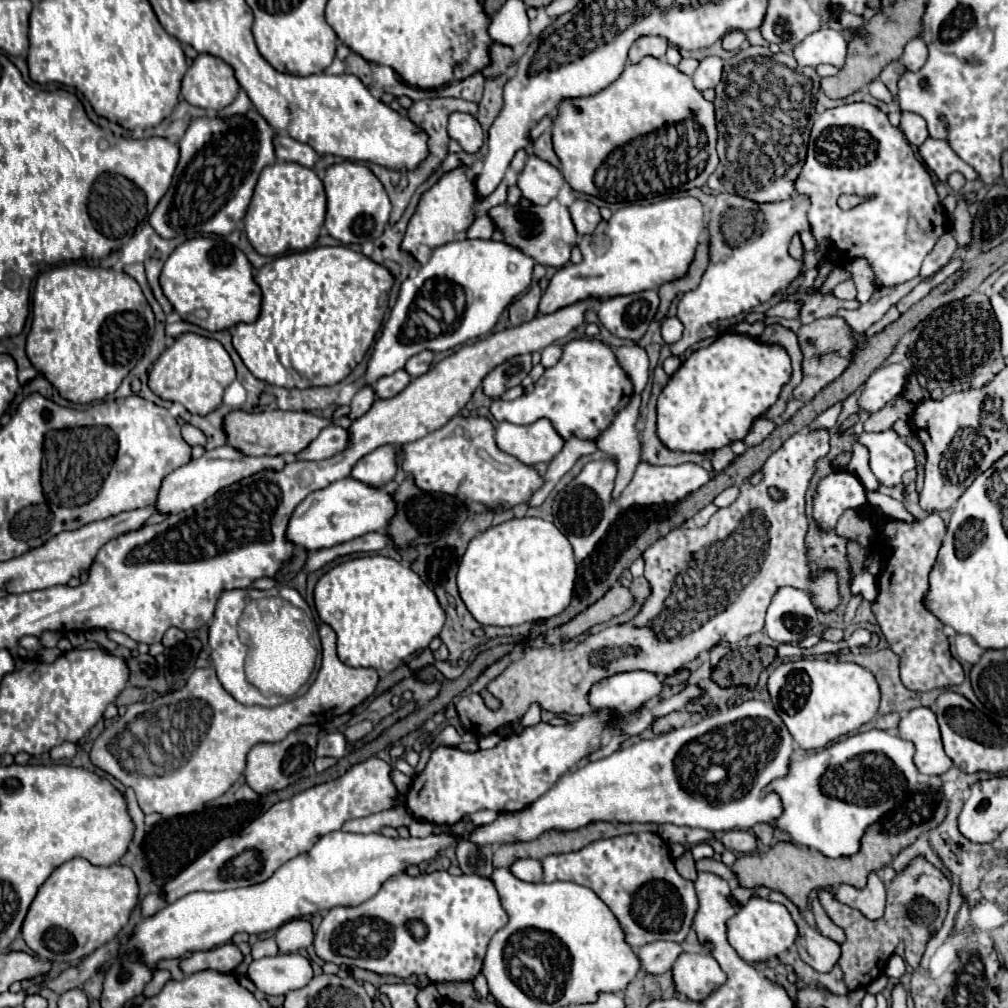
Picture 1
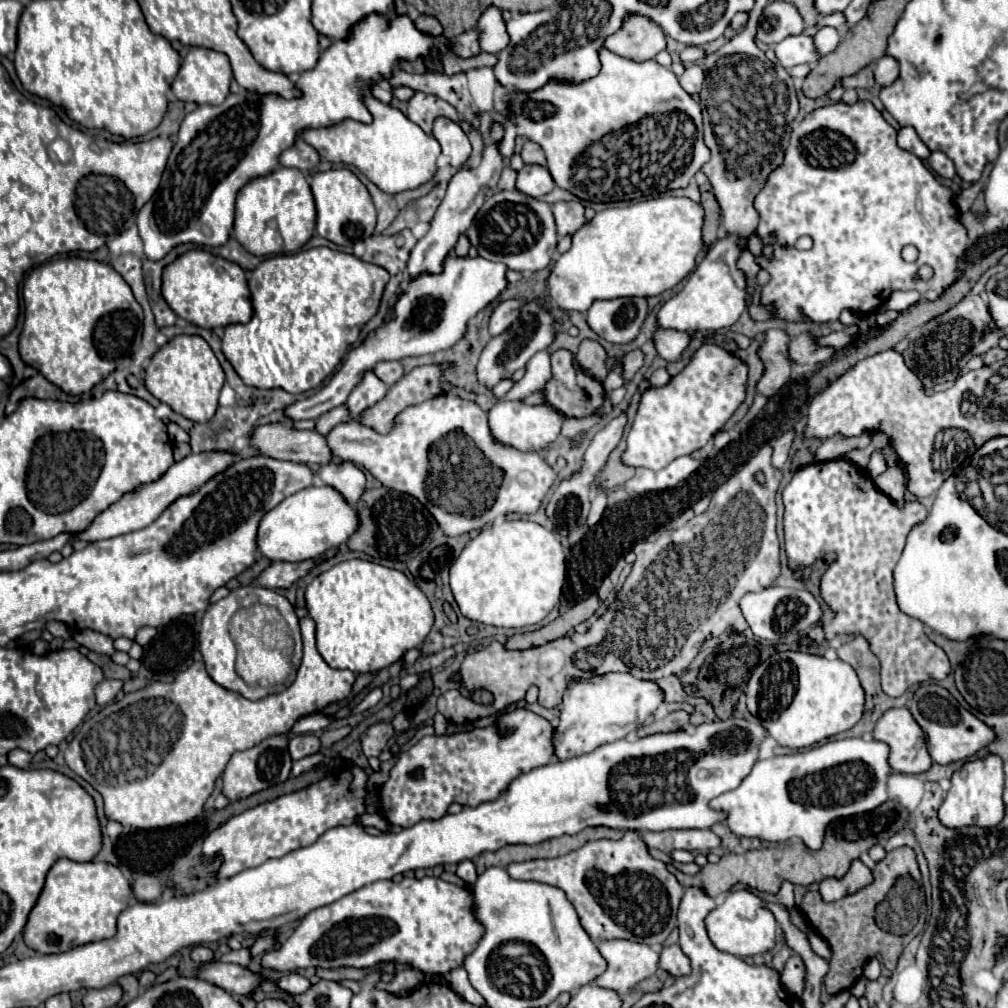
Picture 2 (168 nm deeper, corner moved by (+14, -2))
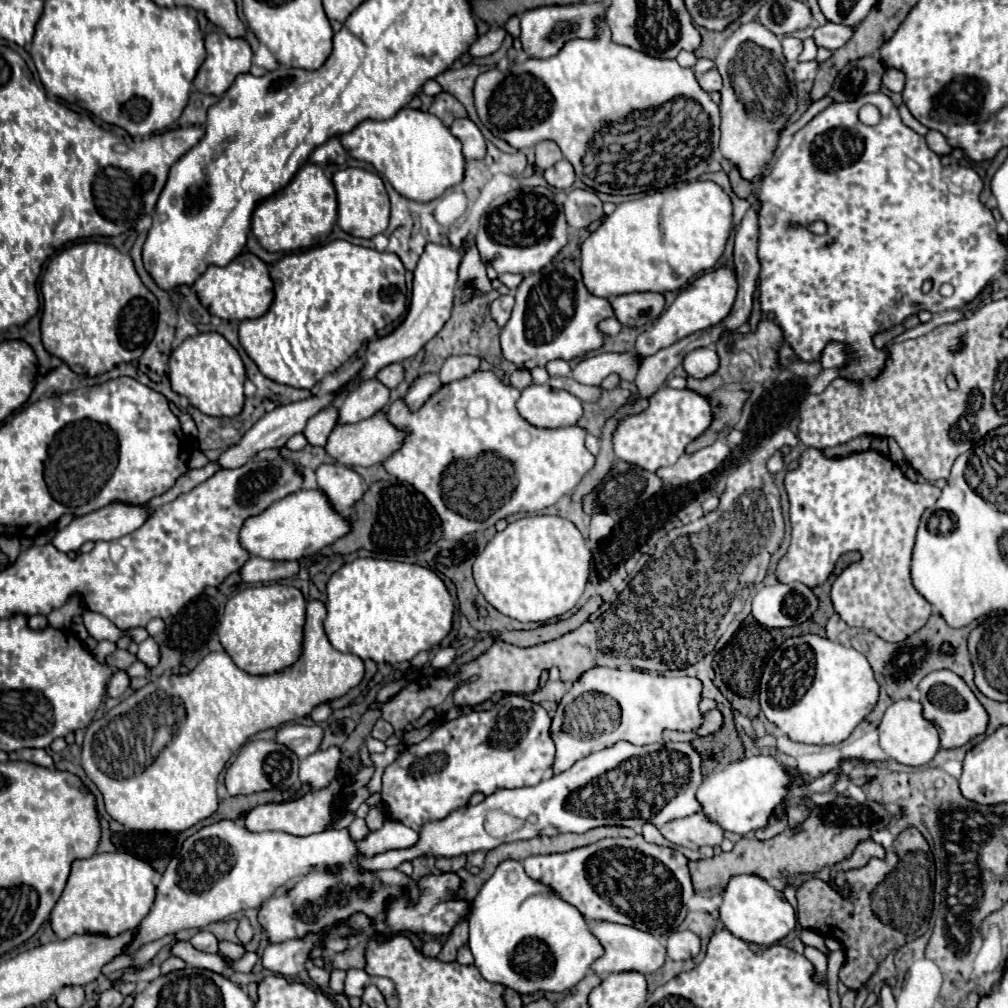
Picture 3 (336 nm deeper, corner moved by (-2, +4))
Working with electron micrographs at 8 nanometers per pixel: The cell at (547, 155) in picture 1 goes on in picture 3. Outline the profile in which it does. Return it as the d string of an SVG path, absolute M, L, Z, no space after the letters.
M540 141L534 149L536 149L536 165L540 169L548 169L548 167L552 167L554 163L558 163L564 157L560 147L556 143L552 143L552 141Z

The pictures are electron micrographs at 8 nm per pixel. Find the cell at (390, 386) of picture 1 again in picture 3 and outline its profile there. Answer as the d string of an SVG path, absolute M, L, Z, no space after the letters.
M378 379L360 383L352 393L344 397L344 405L342 401L338 403L338 425L358 423L372 417L376 411L386 407L388 397L390 391Z

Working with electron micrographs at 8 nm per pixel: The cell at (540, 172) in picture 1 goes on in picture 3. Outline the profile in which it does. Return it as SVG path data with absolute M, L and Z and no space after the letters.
M562 159L544 171L544 179L548 181L548 185L552 185L556 189L570 189L576 181L576 173L574 173L572 165L566 159Z

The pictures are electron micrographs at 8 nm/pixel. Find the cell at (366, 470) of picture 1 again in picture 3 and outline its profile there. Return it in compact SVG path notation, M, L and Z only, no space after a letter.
M320 465L316 469L316 481L332 509L340 515L346 515L366 491L360 475L344 465Z

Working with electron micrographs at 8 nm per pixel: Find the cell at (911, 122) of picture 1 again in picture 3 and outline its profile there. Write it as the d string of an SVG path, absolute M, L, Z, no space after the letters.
M930 131L928 135L926 135L926 143L928 143L928 147L932 149L932 151L936 151L936 155L950 155L950 151L952 151L952 147L946 143L946 139L944 139L944 135L942 133L938 133L938 131Z

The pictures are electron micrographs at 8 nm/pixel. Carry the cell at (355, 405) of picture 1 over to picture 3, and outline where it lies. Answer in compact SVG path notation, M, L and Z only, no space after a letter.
M324 407L324 411L318 411L306 425L304 435L308 439L310 445L320 445L324 447L328 441L328 435L332 431L332 427L336 425L338 419L338 409L336 407Z

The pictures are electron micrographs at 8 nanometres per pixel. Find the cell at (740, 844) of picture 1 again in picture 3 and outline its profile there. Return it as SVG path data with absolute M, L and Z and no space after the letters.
M696 813L684 819L672 819L660 827L660 833L674 845L682 845L688 849L698 849L702 845L720 845L724 839L724 831L720 825L706 819L706 815Z

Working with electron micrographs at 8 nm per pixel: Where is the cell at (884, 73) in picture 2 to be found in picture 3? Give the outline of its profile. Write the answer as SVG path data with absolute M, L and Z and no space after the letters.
M886 69L884 77L882 77L882 85L892 91L892 93L900 93L904 89L904 75L898 69Z

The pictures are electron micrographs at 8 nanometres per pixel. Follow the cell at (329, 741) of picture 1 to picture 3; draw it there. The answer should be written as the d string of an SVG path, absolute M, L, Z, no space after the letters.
M290 723L276 731L276 743L286 745L298 759L304 759L320 749L322 743L322 729L318 725L298 725Z

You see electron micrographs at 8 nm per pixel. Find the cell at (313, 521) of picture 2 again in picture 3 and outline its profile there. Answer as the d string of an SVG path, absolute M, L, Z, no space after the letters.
M296 491L284 499L272 503L260 515L246 519L240 529L240 545L256 557L276 559L276 561L298 561L310 557L324 547L330 547L336 539L344 537L350 531L348 519L338 515L322 491Z

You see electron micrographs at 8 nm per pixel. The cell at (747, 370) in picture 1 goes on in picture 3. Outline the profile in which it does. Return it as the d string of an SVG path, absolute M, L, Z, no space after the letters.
M660 387L658 391L654 391L648 397L648 407L642 413L636 415L626 415L622 419L618 419L618 427L612 433L612 445L614 445L614 455L622 461L634 463L646 471L656 471L660 467L668 467L674 465L678 461L678 457L682 455L684 447L694 441L700 433L704 433L704 429L712 423L712 407L706 401L706 397L690 391L690 389L670 389L670 387Z

